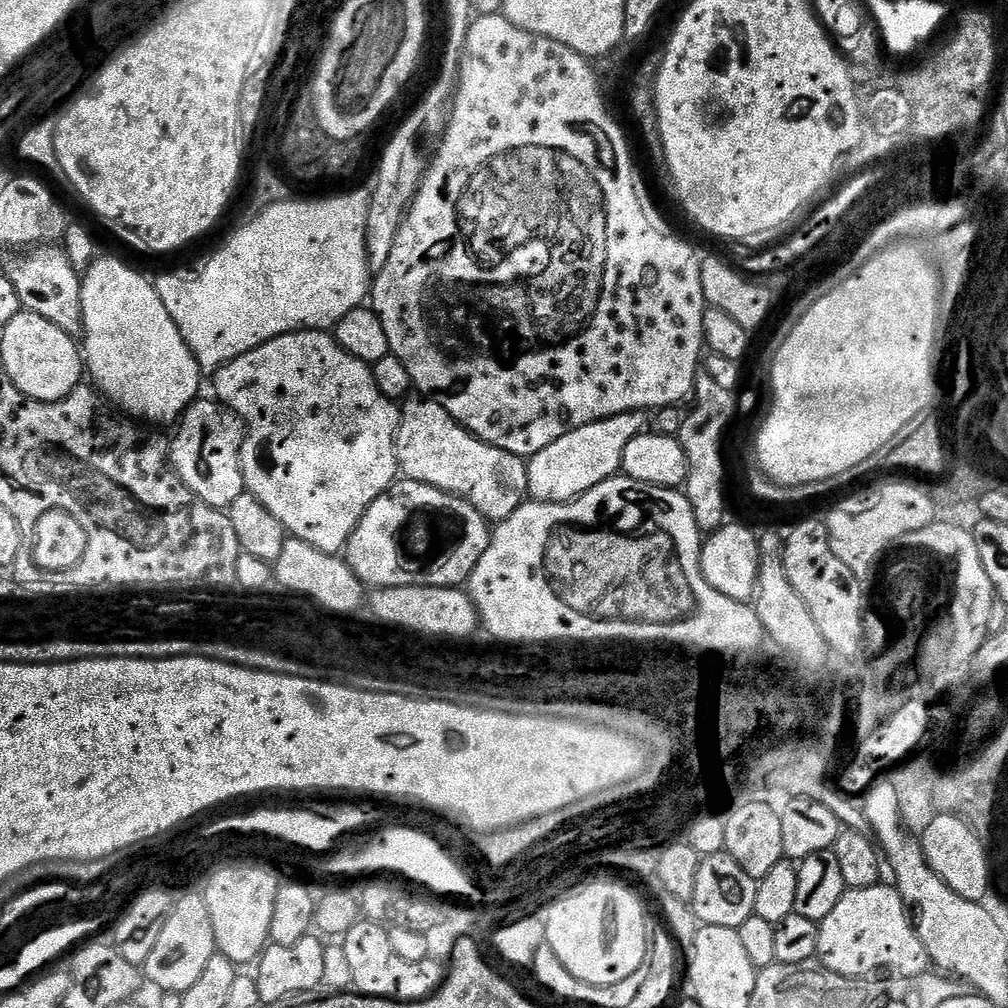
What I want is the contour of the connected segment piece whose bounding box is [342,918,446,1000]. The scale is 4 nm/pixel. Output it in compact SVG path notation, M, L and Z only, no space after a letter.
M367 918L357 920L350 930L344 933L342 943L346 959L350 965L352 988L362 996L386 996L398 1000L421 1000L432 992L437 992L446 975L445 965L435 958L422 962L405 962L394 954L390 947L388 928Z

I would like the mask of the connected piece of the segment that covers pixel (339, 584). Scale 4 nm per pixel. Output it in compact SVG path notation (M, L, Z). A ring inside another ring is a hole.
M295 538L285 539L282 554L274 562L274 580L276 584L289 588L292 591L289 593L299 594L317 605L320 603L332 612L356 612L366 600L365 585L353 574L347 559L326 554Z

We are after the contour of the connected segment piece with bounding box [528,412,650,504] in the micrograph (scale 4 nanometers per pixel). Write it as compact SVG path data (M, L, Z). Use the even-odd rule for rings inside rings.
M627 412L609 420L590 422L590 426L578 426L578 430L570 430L570 434L562 434L558 442L550 442L546 450L538 450L538 454L528 460L528 496L551 504L570 502L617 475L622 469L626 445L630 438L639 436L649 427L649 417L648 412Z

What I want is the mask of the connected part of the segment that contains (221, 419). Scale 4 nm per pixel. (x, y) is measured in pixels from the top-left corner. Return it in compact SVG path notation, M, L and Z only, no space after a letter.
M197 399L185 409L178 420L176 440L170 444L170 459L175 472L202 502L215 508L227 509L246 489L240 465L240 451L244 441L244 426L231 408L215 399Z

